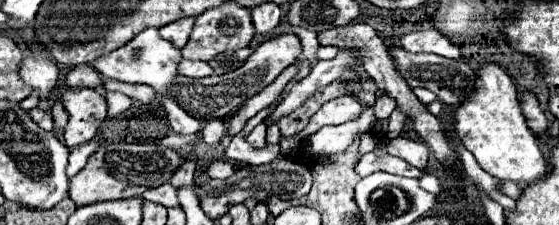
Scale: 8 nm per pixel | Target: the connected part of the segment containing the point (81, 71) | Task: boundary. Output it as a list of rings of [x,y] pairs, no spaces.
[[[88,64],[76,66],[66,74],[66,86],[70,86],[70,88],[94,88],[94,90],[100,90],[102,94],[106,94],[102,82],[104,80],[102,80],[100,72],[96,72],[96,68],[92,68]]]

